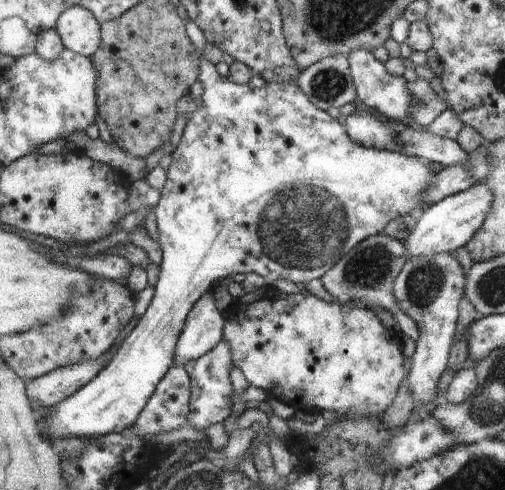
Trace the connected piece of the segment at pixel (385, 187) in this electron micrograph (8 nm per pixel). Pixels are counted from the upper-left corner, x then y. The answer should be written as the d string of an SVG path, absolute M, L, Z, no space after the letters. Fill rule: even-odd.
M188 21L187 35L199 54L199 81L203 86L201 94L203 104L202 108L197 108L191 118L188 119L181 139L171 154L172 163L167 170L167 183L159 190L161 197L154 207L156 222L159 227L158 243L163 257L152 300L149 302L148 308L140 318L139 323L128 334L120 348L112 353L99 374L86 386L79 388L75 395L57 403L52 408L50 415L40 420L47 424L45 432L50 440L54 437L64 437L65 439L76 437L96 438L108 433L119 433L125 428L134 426L136 419L142 414L143 408L147 406L148 400L155 394L155 388L162 382L163 376L176 364L176 347L178 347L179 336L182 334L184 326L186 326L187 316L190 314L191 308L195 306L196 302L204 294L210 292L224 278L233 277L236 274L256 273L263 276L270 284L282 278L282 280L290 280L296 282L296 284L302 282L302 284L306 285L310 280L320 278L330 271L347 252L358 246L364 239L367 239L370 235L382 234L384 227L390 220L394 220L398 216L406 216L406 214L416 216L429 207L425 203L425 192L428 184L431 183L431 178L436 174L430 165L423 164L418 157L411 157L406 153L366 148L364 145L359 145L347 135L347 128L342 126L338 119L330 118L324 109L312 104L311 99L299 85L294 83L266 83L266 86L256 88L251 87L249 84L238 84L228 77L221 77L216 71L216 65L210 62L203 53L207 40L205 34L195 22Z

